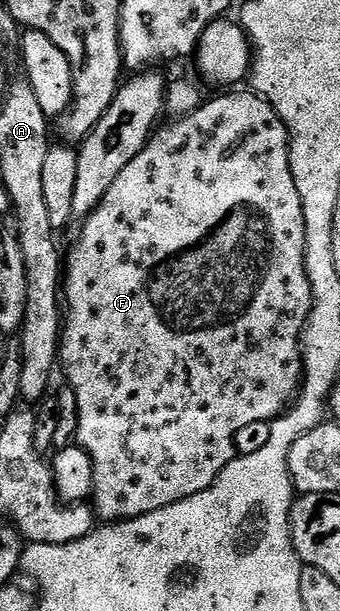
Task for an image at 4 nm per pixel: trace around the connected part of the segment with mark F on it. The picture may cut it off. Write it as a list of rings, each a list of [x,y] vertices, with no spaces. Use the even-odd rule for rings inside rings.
[[[234,89],[234,90],[231,90],[231,91],[230,91],[230,92],[229,92],[229,93],[218,93],[218,94],[215,94],[215,95],[218,95],[218,96],[216,96],[216,97],[215,97],[215,99],[210,99],[210,98],[207,98],[207,99],[206,99],[206,100],[205,100],[205,102],[203,102],[203,104],[202,104],[202,106],[201,106],[201,107],[198,107],[198,108],[197,108],[197,109],[196,109],[196,110],[195,110],[195,111],[193,111],[193,113],[191,113],[191,115],[183,115],[183,116],[181,116],[181,117],[178,117],[178,118],[175,118],[175,119],[174,119],[174,120],[173,120],[173,121],[170,121],[170,122],[174,122],[174,123],[170,123],[170,124],[168,124],[168,125],[167,125],[167,127],[166,127],[166,128],[164,128],[164,127],[165,127],[165,126],[163,126],[163,127],[162,127],[162,128],[161,128],[161,129],[158,129],[158,130],[155,130],[155,132],[154,132],[154,134],[153,134],[153,135],[151,135],[151,137],[150,137],[150,140],[148,140],[148,141],[147,141],[147,143],[146,143],[146,147],[145,147],[145,148],[144,148],[144,150],[143,150],[143,151],[142,151],[142,152],[140,152],[140,154],[139,154],[139,155],[137,155],[137,156],[136,156],[136,157],[132,157],[132,162],[131,162],[131,163],[129,163],[129,164],[128,164],[128,166],[127,166],[127,167],[125,167],[125,168],[124,168],[124,170],[122,170],[122,171],[121,171],[121,173],[120,173],[120,177],[116,177],[116,182],[114,182],[114,183],[113,183],[113,185],[112,185],[112,189],[108,189],[108,193],[104,193],[104,201],[100,201],[100,205],[96,205],[96,209],[95,209],[95,210],[94,210],[94,212],[92,212],[92,214],[90,214],[90,215],[88,215],[88,216],[86,216],[86,218],[85,218],[85,220],[84,220],[84,222],[83,222],[83,223],[82,223],[82,224],[81,224],[81,227],[82,227],[82,226],[83,226],[83,227],[82,227],[82,232],[80,232],[80,233],[79,233],[79,235],[78,235],[78,240],[76,240],[76,241],[75,241],[75,243],[74,243],[74,248],[72,248],[72,249],[71,249],[71,251],[70,251],[70,255],[69,255],[69,251],[68,251],[68,254],[67,254],[67,255],[66,255],[66,256],[65,256],[65,259],[64,259],[64,326],[63,326],[63,329],[62,329],[62,341],[61,341],[61,344],[60,344],[60,371],[63,371],[63,373],[64,373],[64,374],[66,374],[66,379],[65,379],[65,382],[66,382],[66,383],[67,383],[67,384],[68,384],[68,385],[69,385],[69,387],[71,387],[71,388],[72,388],[72,390],[73,390],[73,391],[74,391],[74,392],[75,392],[75,393],[76,393],[76,401],[77,401],[77,402],[78,402],[78,433],[77,433],[77,436],[76,436],[76,443],[77,443],[77,446],[80,446],[80,447],[82,447],[82,448],[83,448],[83,449],[85,449],[85,451],[86,451],[86,452],[87,452],[87,453],[88,453],[88,457],[92,457],[92,469],[93,469],[93,470],[94,470],[94,493],[93,493],[93,496],[92,496],[92,507],[93,507],[93,510],[94,510],[94,511],[95,511],[95,512],[96,512],[96,515],[97,515],[97,518],[98,518],[98,519],[99,519],[99,520],[102,520],[102,521],[105,521],[105,522],[106,522],[106,523],[107,523],[107,524],[111,524],[111,523],[121,523],[121,522],[122,522],[122,520],[123,520],[123,519],[135,519],[135,518],[136,518],[136,517],[140,517],[140,516],[141,516],[141,515],[143,515],[143,514],[144,514],[144,513],[152,513],[152,512],[153,512],[153,511],[155,511],[155,510],[156,510],[156,509],[164,509],[164,505],[176,505],[176,501],[184,501],[184,500],[185,500],[185,499],[187,499],[187,498],[188,498],[188,497],[192,497],[192,496],[193,496],[193,495],[195,495],[195,494],[196,494],[196,493],[200,493],[200,492],[201,492],[201,491],[203,491],[203,490],[204,490],[204,489],[208,489],[208,485],[212,485],[212,481],[216,481],[216,477],[220,477],[220,473],[221,473],[221,472],[222,472],[222,471],[223,471],[223,469],[225,469],[225,468],[226,468],[226,467],[227,467],[227,465],[229,465],[229,464],[230,464],[230,462],[231,462],[231,461],[232,461],[232,460],[234,460],[234,459],[235,459],[235,458],[236,458],[236,450],[235,450],[235,451],[234,451],[234,442],[236,442],[236,441],[237,441],[237,439],[238,439],[238,434],[240,434],[240,433],[241,433],[241,431],[246,431],[246,430],[248,430],[248,429],[249,429],[249,427],[254,427],[254,426],[256,426],[256,425],[257,425],[257,423],[263,423],[263,425],[266,425],[266,424],[269,424],[269,423],[270,423],[270,422],[271,422],[271,421],[273,421],[273,420],[275,420],[275,419],[277,419],[277,418],[279,418],[279,416],[281,416],[281,415],[282,415],[282,414],[283,414],[283,412],[285,412],[285,411],[286,411],[286,410],[287,410],[287,408],[289,408],[289,407],[290,407],[290,406],[291,406],[291,404],[293,404],[293,402],[294,402],[294,400],[295,400],[295,399],[297,399],[297,398],[298,398],[298,392],[299,392],[299,390],[300,390],[300,388],[301,388],[301,385],[302,385],[302,376],[303,376],[303,374],[304,374],[304,372],[303,372],[303,369],[302,369],[302,333],[303,333],[303,331],[305,331],[305,330],[306,330],[306,322],[307,322],[307,321],[308,321],[308,317],[309,317],[309,316],[310,316],[310,311],[311,311],[311,310],[312,310],[312,309],[313,309],[313,307],[314,307],[314,294],[313,294],[313,293],[312,293],[312,285],[311,285],[311,284],[310,284],[310,282],[309,282],[309,281],[308,281],[308,273],[307,273],[307,272],[306,272],[306,230],[305,230],[305,229],[304,229],[304,207],[303,207],[303,206],[302,206],[302,205],[300,205],[300,193],[296,193],[296,181],[295,181],[295,180],[294,180],[294,178],[293,178],[293,177],[292,177],[292,169],[291,169],[291,168],[290,168],[290,133],[289,133],[289,131],[287,131],[287,129],[286,129],[286,122],[284,122],[284,120],[282,120],[282,118],[280,118],[280,116],[279,116],[279,115],[278,115],[278,114],[277,114],[277,113],[276,113],[276,109],[272,109],[272,105],[271,105],[271,104],[270,104],[270,103],[269,103],[269,101],[268,101],[268,100],[266,100],[266,99],[261,99],[261,98],[260,98],[260,96],[259,96],[259,95],[256,95],[256,94],[254,94],[254,92],[253,92],[253,90],[250,90],[250,89],[245,89],[245,90],[246,90],[246,91],[238,91],[238,90],[242,90],[242,89]]]

